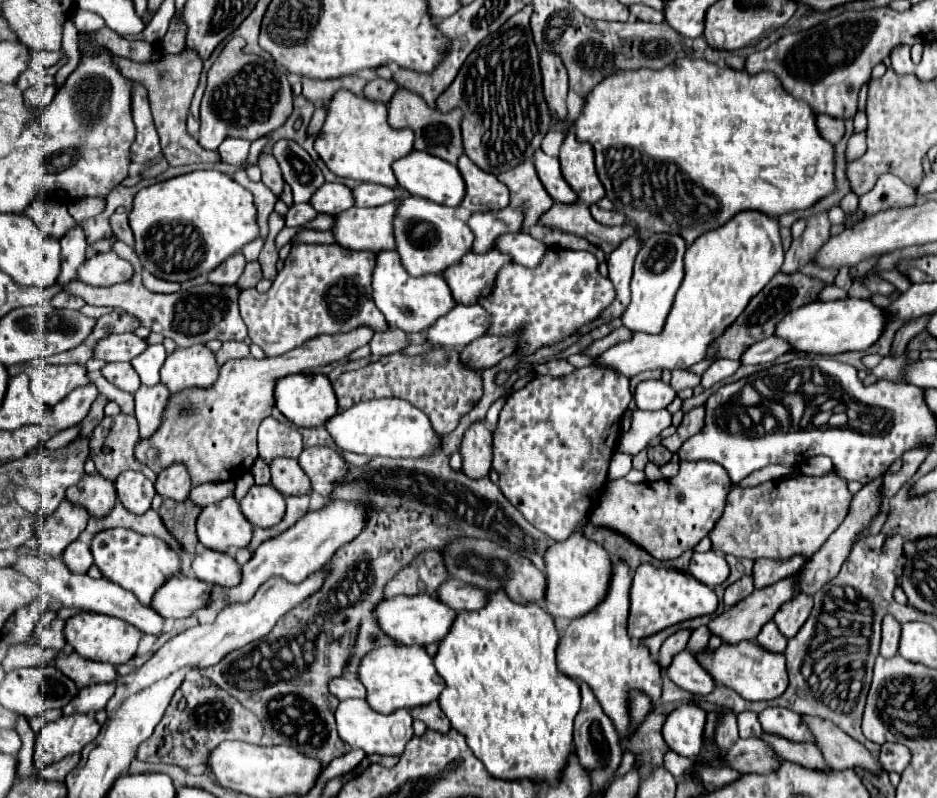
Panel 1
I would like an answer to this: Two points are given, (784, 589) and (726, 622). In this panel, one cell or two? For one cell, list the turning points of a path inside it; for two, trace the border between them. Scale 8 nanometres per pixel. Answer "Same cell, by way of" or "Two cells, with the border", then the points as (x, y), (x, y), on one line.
Same cell, by way of (767, 610)

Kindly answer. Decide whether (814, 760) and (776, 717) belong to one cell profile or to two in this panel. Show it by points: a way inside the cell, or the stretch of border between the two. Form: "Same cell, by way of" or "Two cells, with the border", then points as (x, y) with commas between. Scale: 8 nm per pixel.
Two cells, with the border (763, 732), (777, 734), (783, 736), (784, 738), (788, 738), (788, 740), (814, 743)

